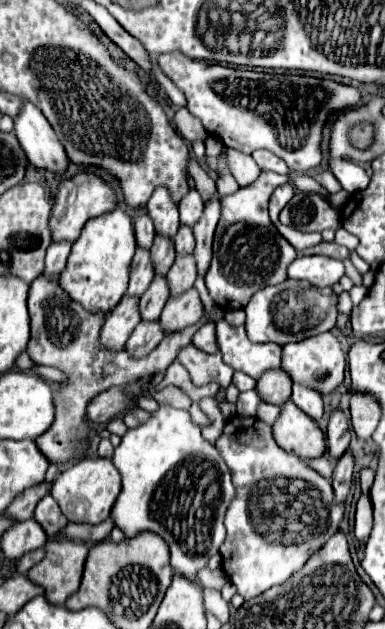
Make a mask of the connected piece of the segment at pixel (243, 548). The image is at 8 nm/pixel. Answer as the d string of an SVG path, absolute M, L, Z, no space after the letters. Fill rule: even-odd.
M232 416L222 430L222 436L216 440L216 448L224 456L230 472L232 472L232 484L236 486L236 496L228 506L224 524L228 530L228 536L220 548L222 554L222 568L232 580L232 584L238 588L238 594L246 600L256 598L264 590L284 584L294 572L298 572L308 558L324 546L328 538L332 538L338 532L342 514L344 514L344 504L338 504L334 498L334 490L330 480L320 476L314 468L310 468L304 460L286 454L276 440L272 438L272 426L268 426L264 420L258 416ZM280 484L286 488L284 500L280 500ZM268 486L272 494L274 504L282 504L280 508L270 506L268 502Z

